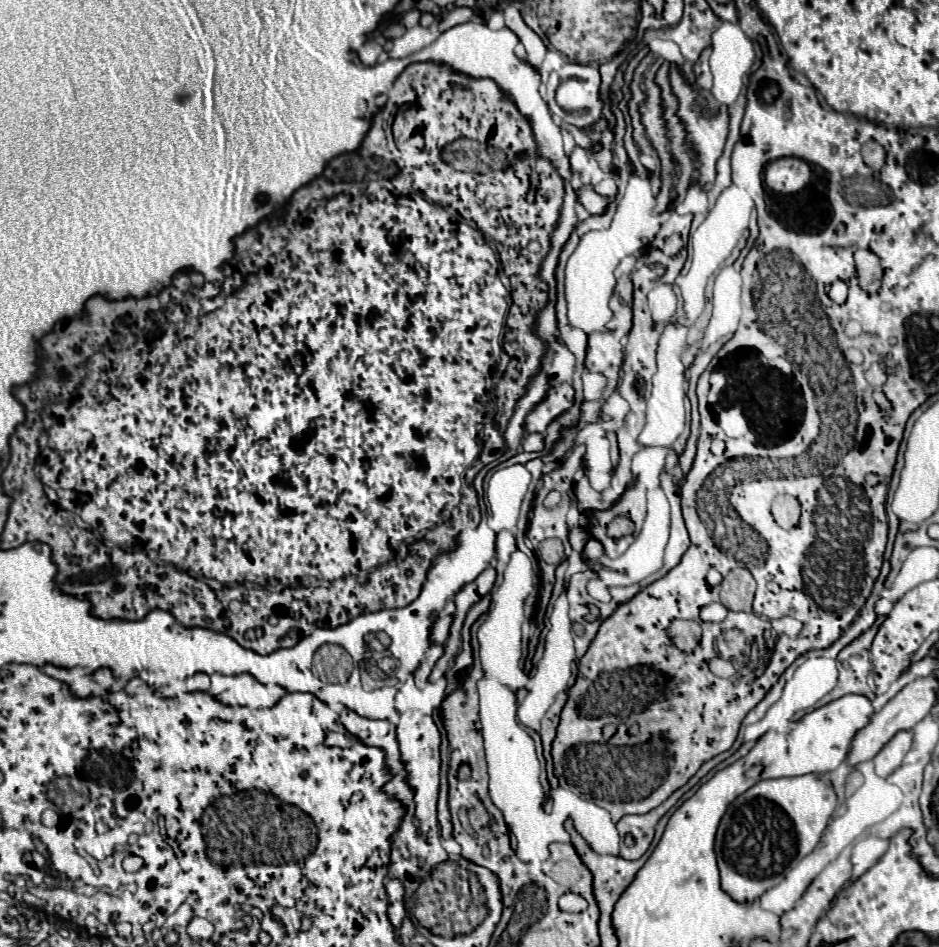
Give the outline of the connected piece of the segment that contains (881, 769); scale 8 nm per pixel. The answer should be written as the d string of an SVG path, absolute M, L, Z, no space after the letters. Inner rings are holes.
M900 731L896 733L884 747L882 751L872 759L874 771L880 777L888 777L904 759L904 755L912 747L912 733L910 731Z

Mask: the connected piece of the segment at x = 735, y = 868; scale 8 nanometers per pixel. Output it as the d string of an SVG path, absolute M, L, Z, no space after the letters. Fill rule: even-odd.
M820 775L758 781L730 803L716 833L716 857L722 889L740 903L752 903L780 883L786 873L818 845L832 813L836 793ZM794 825L794 839L792 839Z

